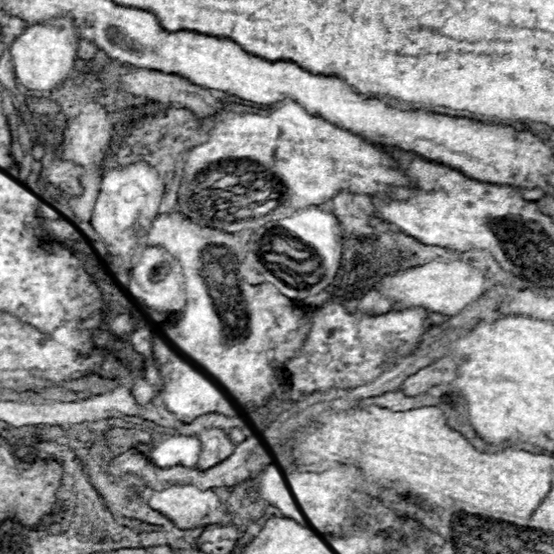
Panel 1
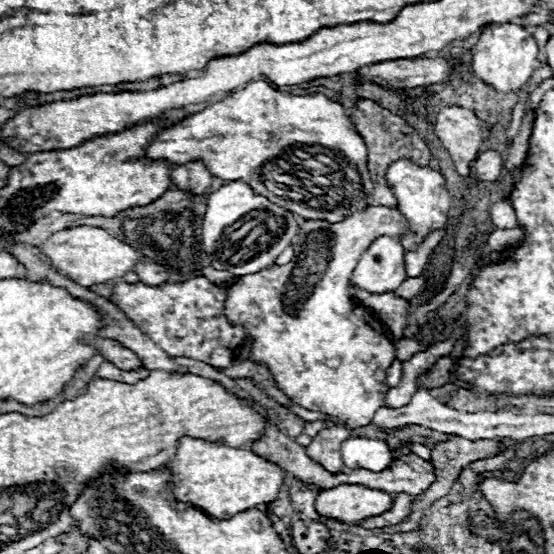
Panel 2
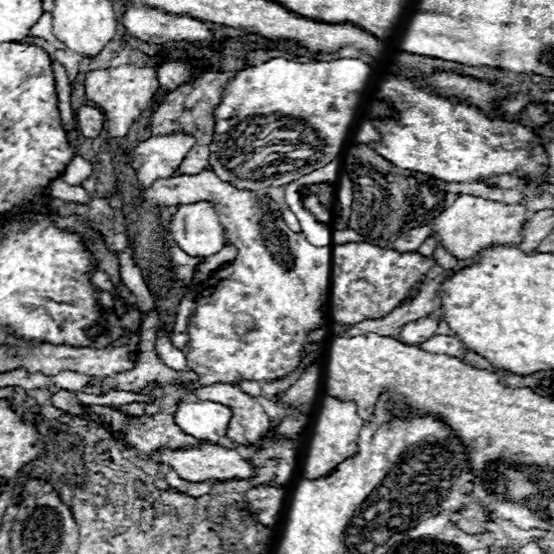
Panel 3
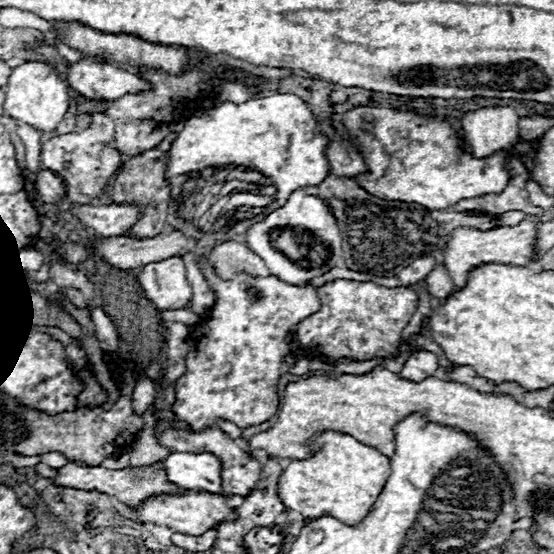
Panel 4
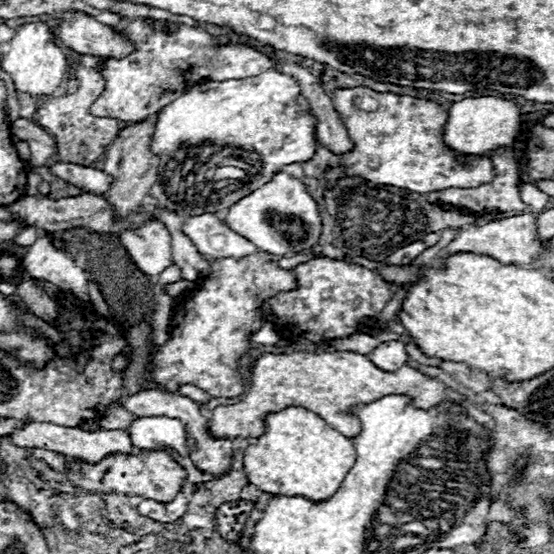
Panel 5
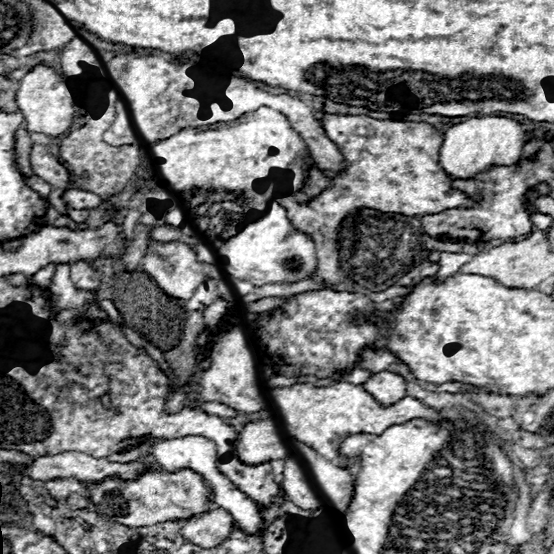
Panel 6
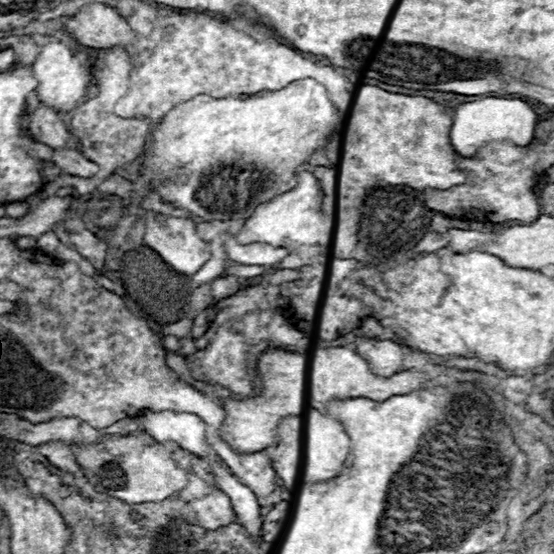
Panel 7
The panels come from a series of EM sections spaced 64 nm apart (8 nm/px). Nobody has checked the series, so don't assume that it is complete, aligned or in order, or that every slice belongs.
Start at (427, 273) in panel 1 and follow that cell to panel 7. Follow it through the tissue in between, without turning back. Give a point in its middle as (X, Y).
(550, 240)

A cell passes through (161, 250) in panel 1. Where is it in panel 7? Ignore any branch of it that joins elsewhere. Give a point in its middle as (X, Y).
(173, 236)

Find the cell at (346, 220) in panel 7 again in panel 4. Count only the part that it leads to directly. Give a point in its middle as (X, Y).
(416, 158)

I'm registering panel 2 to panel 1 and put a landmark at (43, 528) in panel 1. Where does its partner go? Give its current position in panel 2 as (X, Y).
(487, 540)

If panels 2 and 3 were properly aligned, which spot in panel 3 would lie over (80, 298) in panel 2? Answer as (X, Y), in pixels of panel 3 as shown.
(475, 271)

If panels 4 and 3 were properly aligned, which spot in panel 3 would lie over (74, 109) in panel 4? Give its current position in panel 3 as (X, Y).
(117, 42)

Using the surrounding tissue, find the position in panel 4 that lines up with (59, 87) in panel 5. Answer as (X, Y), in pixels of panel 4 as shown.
(61, 126)

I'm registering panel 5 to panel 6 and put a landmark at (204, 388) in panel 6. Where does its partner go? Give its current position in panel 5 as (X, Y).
(170, 364)

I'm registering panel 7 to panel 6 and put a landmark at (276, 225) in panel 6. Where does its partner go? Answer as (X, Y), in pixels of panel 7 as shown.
(312, 196)

